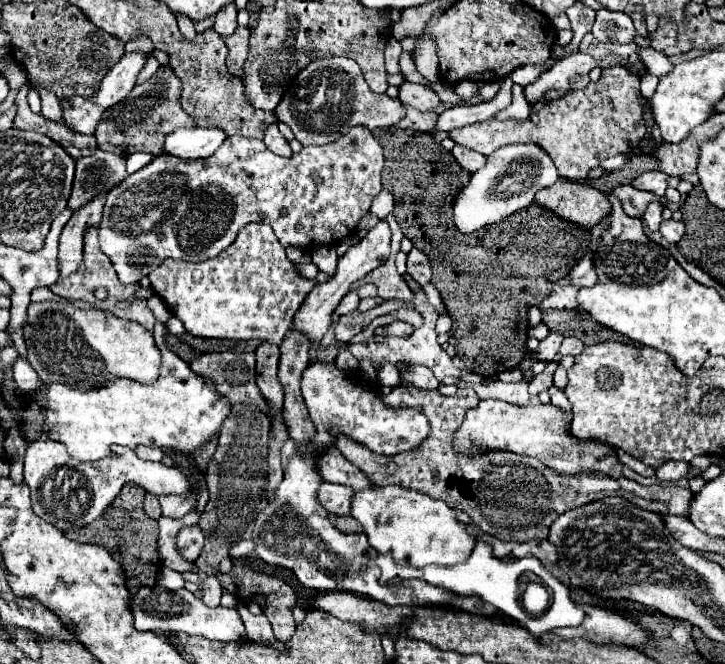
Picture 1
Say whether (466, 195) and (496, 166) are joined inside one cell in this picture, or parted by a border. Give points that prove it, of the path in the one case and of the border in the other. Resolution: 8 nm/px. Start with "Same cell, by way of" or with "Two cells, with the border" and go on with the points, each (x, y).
Same cell, by way of (483, 182)

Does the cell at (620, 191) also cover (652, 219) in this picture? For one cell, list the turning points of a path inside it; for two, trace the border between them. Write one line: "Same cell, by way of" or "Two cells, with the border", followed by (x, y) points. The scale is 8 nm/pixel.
Two cells, with the border (640, 218), (644, 214), (644, 211), (647, 209), (649, 202), (660, 202), (662, 205), (664, 205)

